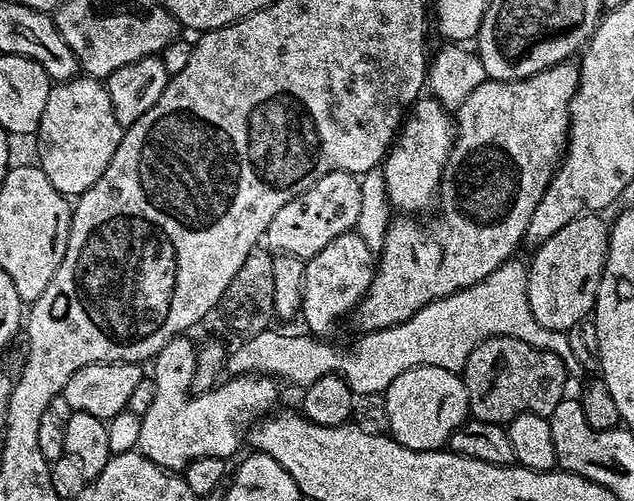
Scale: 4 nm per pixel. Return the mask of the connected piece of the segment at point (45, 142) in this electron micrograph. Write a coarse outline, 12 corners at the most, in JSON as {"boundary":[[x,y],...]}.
{"boundary":[[99,79],[51,85],[37,165],[61,194],[104,176],[123,129]]}

